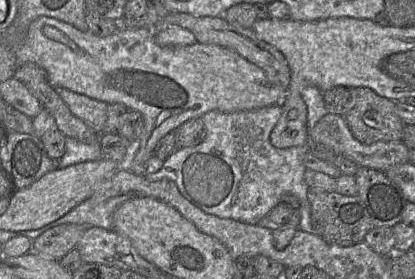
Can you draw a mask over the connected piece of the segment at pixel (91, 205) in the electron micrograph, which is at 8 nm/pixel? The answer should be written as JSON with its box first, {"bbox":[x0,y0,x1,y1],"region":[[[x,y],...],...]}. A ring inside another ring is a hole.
{"bbox":[19,195,132,240],"region":[[[119,195],[101,202],[93,202],[92,199],[88,198],[52,223],[39,229],[22,230],[19,235],[34,240],[45,231],[61,224],[88,225],[114,230],[113,214],[115,210],[131,197],[132,195]]]}

